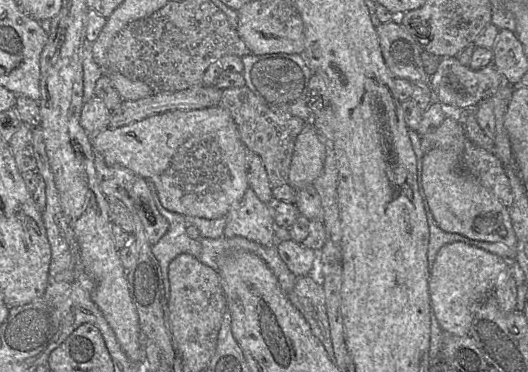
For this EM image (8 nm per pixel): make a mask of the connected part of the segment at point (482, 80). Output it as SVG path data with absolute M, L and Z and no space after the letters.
M442 57L437 70L429 77L428 85L433 93L434 101L455 109L465 109L475 108L482 100L491 98L503 84L509 83L492 64L481 70L472 70L468 66L461 65L455 57Z

